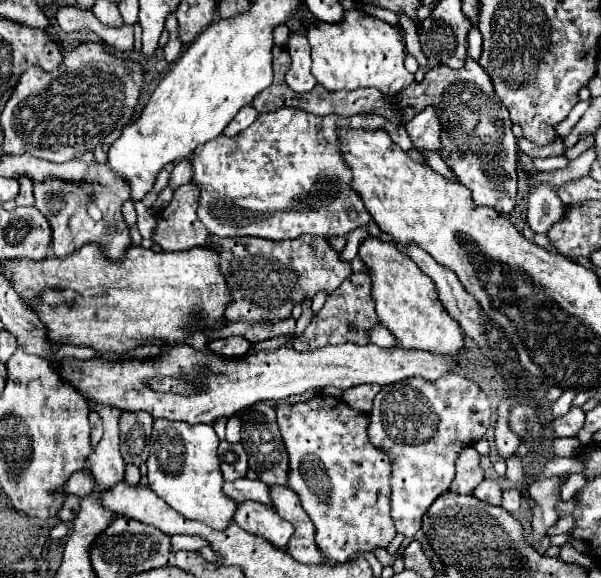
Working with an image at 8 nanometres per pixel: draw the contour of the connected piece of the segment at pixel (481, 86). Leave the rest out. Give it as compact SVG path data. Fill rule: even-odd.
M467 56L465 66L461 70L451 70L445 64L433 66L421 82L411 84L407 90L403 90L399 96L391 98L391 104L403 112L401 124L407 124L415 114L419 114L427 106L435 106L439 122L441 122L441 156L447 160L447 166L455 172L457 180L467 186L473 192L473 200L479 206L491 206L501 216L507 216L515 208L515 196L517 196L517 138L511 130L513 122L509 120L507 108L503 108L503 102L499 96L495 96L495 88L487 72L477 60L471 60Z

